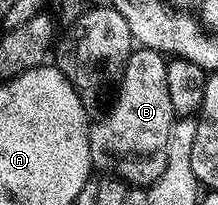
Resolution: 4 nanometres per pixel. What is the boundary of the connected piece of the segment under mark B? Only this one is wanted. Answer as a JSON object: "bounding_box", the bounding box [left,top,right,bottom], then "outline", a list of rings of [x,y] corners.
{"bounding_box":[90,47,175,186],"outline":[[[135,47],[130,53],[126,67],[120,73],[122,85],[118,88],[118,101],[110,108],[110,113],[103,120],[90,124],[90,162],[102,174],[109,174],[130,186],[149,186],[164,174],[166,165],[166,147],[168,146],[168,130],[172,130],[175,114],[172,101],[168,98],[168,60],[163,53],[151,48]]]}

